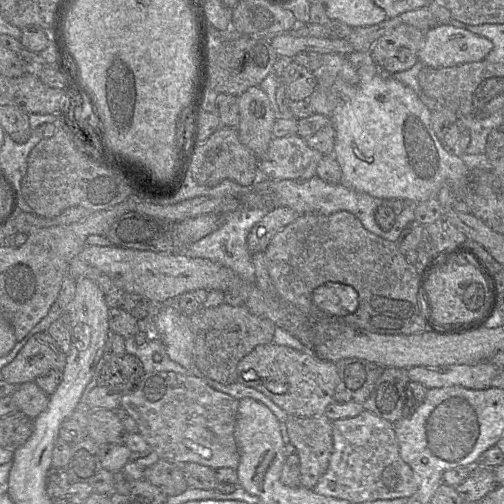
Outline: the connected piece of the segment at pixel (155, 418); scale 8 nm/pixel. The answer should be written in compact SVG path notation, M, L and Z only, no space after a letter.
M172 371L146 373L138 388L122 397L120 407L135 420L138 433L157 453L160 459L180 465L197 463L214 470L222 467L237 469L239 450L234 438L239 400L211 388L204 379L189 372L186 374Z

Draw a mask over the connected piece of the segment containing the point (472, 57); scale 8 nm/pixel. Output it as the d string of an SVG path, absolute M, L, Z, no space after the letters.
M436 24L425 31L419 61L432 68L479 62L492 50L491 40L449 24Z

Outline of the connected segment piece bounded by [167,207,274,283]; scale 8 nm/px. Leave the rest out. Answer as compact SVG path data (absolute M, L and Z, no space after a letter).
M239 207L238 209L230 212L226 212L220 215L220 226L217 230L210 233L209 235L201 238L199 241L193 243L192 245L186 247L181 252L167 252L167 253L183 253L188 257L194 258L204 258L211 260L215 263L221 264L225 267L232 269L236 274L238 274L245 282L255 283L255 271L254 266L251 261L251 254L247 247L247 237L250 233L252 227L258 223L270 210L274 208L245 208Z

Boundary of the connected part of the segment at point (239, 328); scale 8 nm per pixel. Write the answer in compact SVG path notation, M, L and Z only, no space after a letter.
M222 303L216 307L201 307L189 316L194 336L193 364L207 378L221 384L237 382L237 364L256 346L272 343L276 325L256 316L244 305Z

